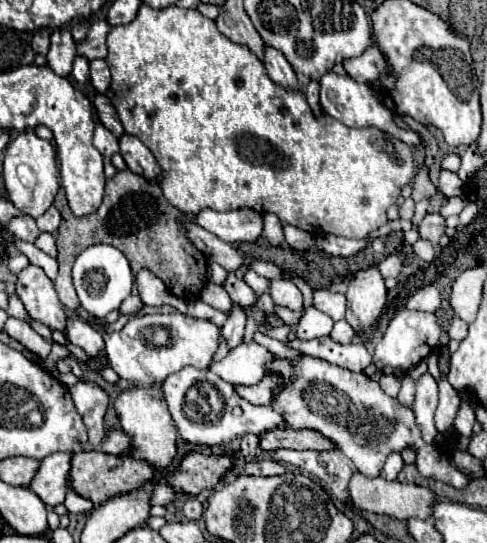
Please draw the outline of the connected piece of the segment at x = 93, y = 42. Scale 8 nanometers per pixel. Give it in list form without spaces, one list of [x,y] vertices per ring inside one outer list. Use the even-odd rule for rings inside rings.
[[[105,20],[93,22],[89,26],[87,36],[77,42],[77,56],[83,56],[87,60],[95,60],[95,58],[105,58],[107,56],[107,34],[109,34],[111,26]]]

